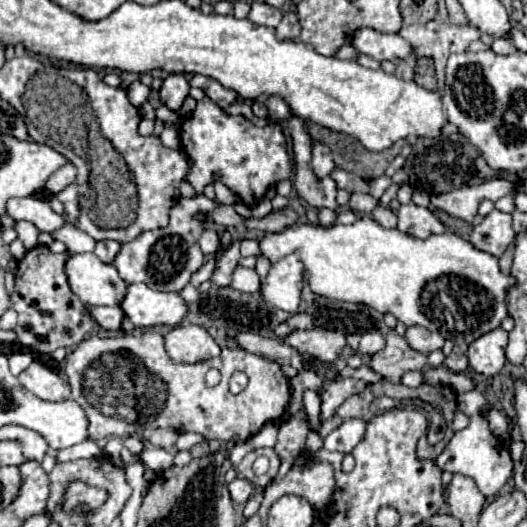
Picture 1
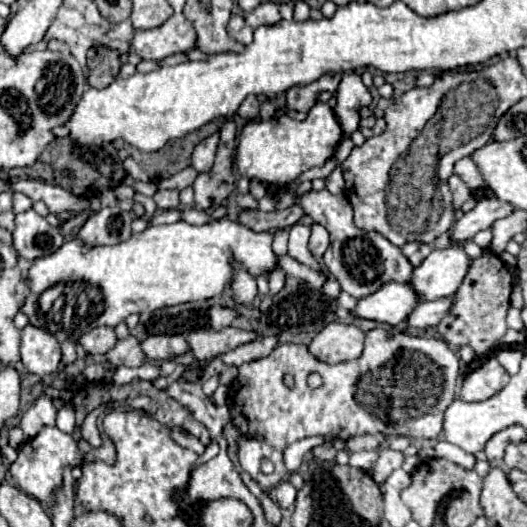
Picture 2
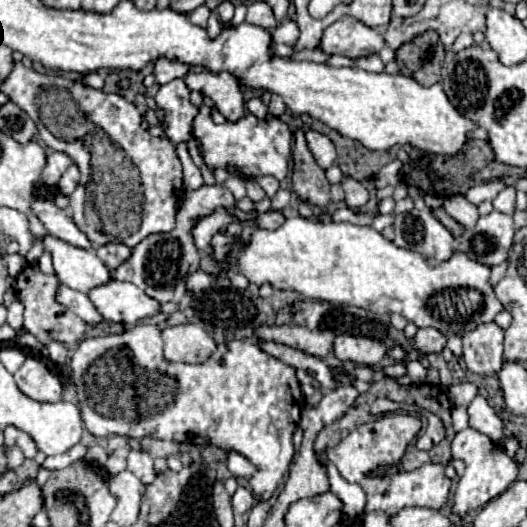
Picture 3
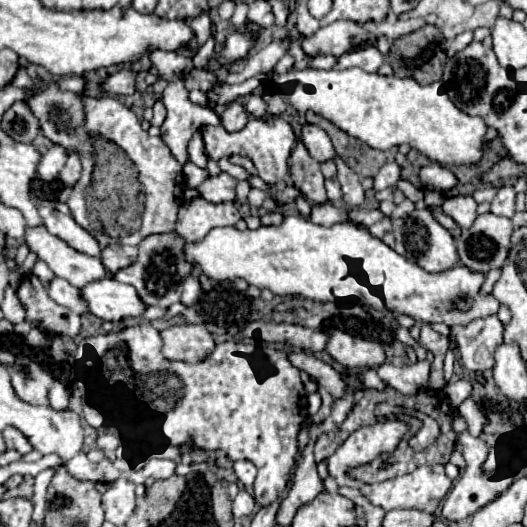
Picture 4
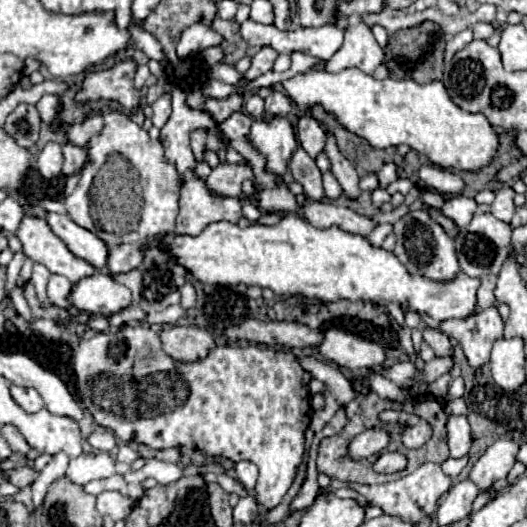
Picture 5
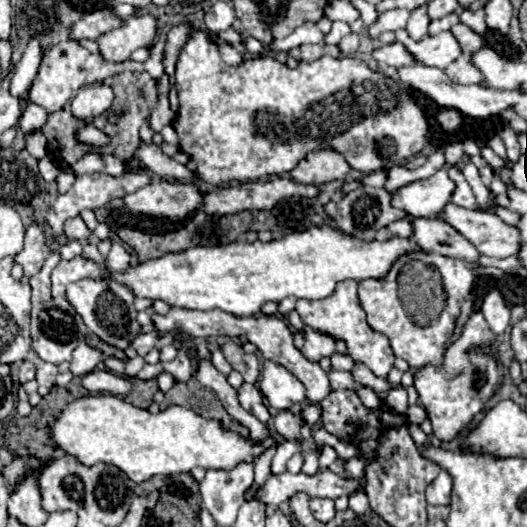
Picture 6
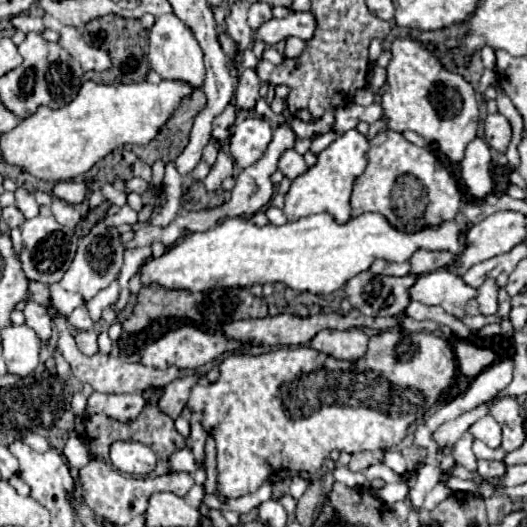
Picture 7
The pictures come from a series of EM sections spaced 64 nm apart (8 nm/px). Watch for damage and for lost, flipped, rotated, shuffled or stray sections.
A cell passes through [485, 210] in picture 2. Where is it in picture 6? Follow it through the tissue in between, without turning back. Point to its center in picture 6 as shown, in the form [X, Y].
[432, 235]

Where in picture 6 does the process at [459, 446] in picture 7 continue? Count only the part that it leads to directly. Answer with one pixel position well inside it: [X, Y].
[417, 23]

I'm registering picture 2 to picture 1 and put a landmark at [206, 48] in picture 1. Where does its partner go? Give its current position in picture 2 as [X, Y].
[320, 48]

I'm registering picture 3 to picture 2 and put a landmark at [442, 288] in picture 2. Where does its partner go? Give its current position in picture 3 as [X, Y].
[84, 288]

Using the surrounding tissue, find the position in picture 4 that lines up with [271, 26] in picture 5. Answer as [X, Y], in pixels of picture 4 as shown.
[271, 26]

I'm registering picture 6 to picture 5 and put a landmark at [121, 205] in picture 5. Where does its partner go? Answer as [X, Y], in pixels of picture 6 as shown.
[416, 287]

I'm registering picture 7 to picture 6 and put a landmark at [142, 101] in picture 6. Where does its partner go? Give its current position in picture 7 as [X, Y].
[183, 450]

